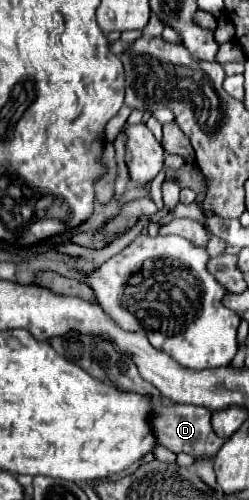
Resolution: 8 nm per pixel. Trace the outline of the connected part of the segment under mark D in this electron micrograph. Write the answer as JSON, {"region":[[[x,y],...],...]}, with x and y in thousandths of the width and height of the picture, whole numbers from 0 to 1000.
{"region":[[[618,810],[602,838],[610,838],[610,854],[627,866],[627,882],[659,894],[675,894],[699,906],[755,906],[771,914],[859,914],[876,906],[876,898],[892,894],[900,878],[884,878],[843,850],[843,818],[819,814],[787,814],[787,810],[691,810],[691,814],[659,814],[659,810]]]}

